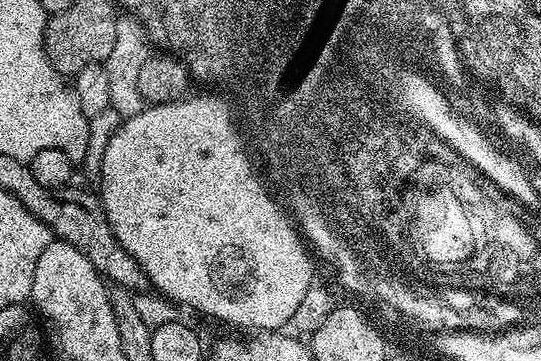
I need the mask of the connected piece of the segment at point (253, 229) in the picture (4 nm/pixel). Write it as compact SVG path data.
M196 99L190 103L157 103L144 106L141 113L123 119L120 127L109 140L105 148L104 159L101 161L97 176L97 194L103 200L103 211L111 223L117 241L137 261L139 268L147 275L147 282L156 287L167 299L175 303L184 303L211 319L220 319L223 323L232 323L235 327L248 327L248 332L278 331L290 324L293 313L297 313L297 305L312 290L308 278L307 259L303 258L299 243L291 230L287 228L284 208L273 198L272 192L259 188L255 183L255 175L247 167L247 159L243 159L243 151L239 151L239 139L235 139L235 131L231 131L231 123L227 123L227 112L223 104L214 99Z

